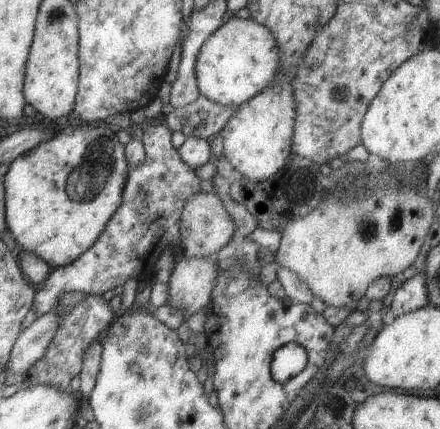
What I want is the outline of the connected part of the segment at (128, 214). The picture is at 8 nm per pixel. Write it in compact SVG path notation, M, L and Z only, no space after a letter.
M147 125L138 132L140 141L144 144L146 159L143 165L139 167L128 167L128 177L123 189L121 206L115 211L115 214L109 219L103 233L99 239L83 253L71 266L55 267L47 277L43 289L34 297L32 309L37 316L45 315L58 305L59 299L71 291L82 293L104 294L110 289L121 287L127 283L129 277L141 279L143 271L147 265L156 265L159 257L163 255L165 247L173 247L177 251L177 256L183 249L181 246L181 215L185 209L185 203L195 195L201 193L201 181L196 175L195 169L190 167L181 159L178 149L175 149L171 143L173 132L165 125Z

